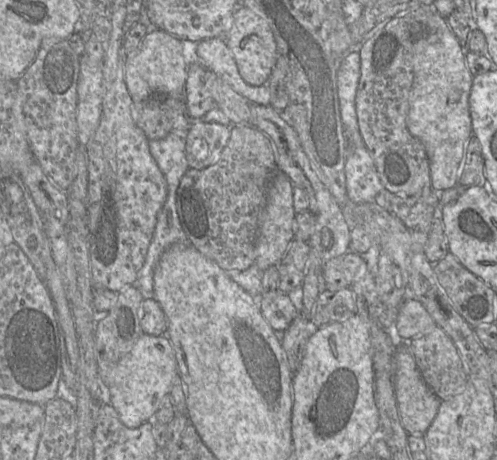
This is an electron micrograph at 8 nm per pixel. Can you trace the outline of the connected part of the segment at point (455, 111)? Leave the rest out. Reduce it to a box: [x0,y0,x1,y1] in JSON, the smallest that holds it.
[406,13,473,191]

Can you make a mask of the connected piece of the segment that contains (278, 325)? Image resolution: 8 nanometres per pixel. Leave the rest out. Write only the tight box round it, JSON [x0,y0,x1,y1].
[257,290,299,331]

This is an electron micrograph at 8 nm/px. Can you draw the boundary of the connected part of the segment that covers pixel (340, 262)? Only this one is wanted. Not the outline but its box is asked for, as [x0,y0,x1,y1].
[321,250,368,291]

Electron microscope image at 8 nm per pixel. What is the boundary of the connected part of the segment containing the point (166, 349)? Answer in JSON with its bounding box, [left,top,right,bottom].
[108,333,177,428]

